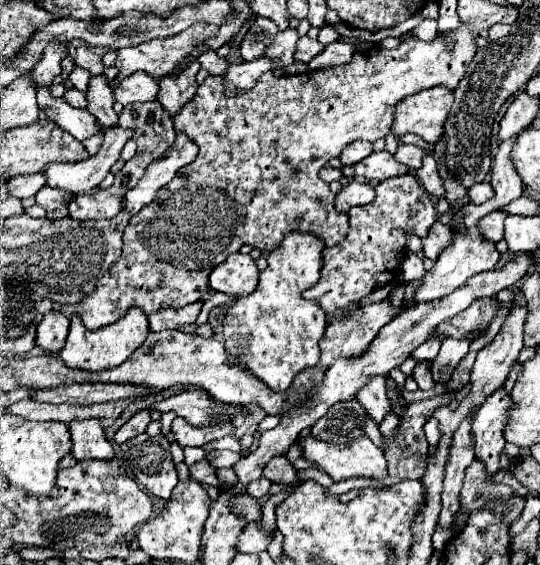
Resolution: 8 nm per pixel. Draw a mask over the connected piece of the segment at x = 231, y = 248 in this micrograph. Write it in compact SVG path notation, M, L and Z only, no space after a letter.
M460 24L450 34L454 34L454 50L442 46L442 34L434 42L406 36L394 50L378 46L368 52L356 52L352 62L344 66L296 76L274 76L266 72L250 92L238 98L226 98L224 92L220 92L220 78L208 76L204 84L200 84L196 96L174 116L174 130L198 144L200 150L196 160L178 170L176 178L158 190L154 202L130 218L124 230L122 256L112 266L110 274L98 282L98 290L94 290L86 302L62 306L60 312L66 316L78 314L88 330L98 330L120 320L132 306L142 308L144 314L154 314L160 308L182 308L202 300L208 292L212 268L238 252L242 244L272 250L278 248L286 232L294 230L312 232L320 236L326 246L342 242L348 232L348 214L336 208L334 194L318 176L320 168L326 166L330 158L340 156L344 146L354 140L376 142L378 138L386 138L402 98L424 88L446 86L454 90L458 86L470 58L476 54L474 40L478 36L474 36L466 24Z

